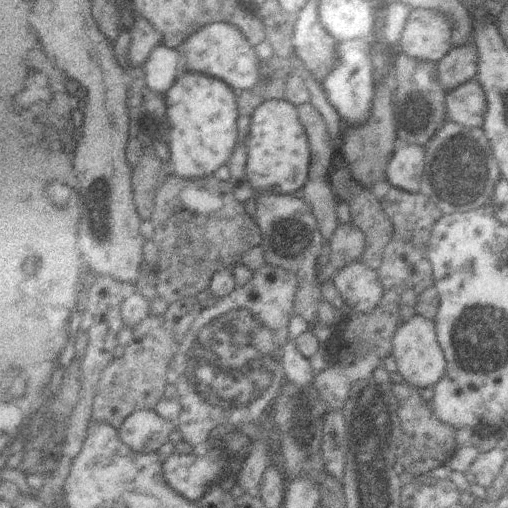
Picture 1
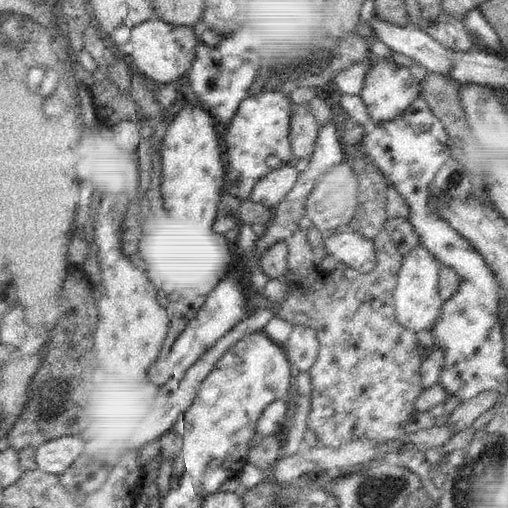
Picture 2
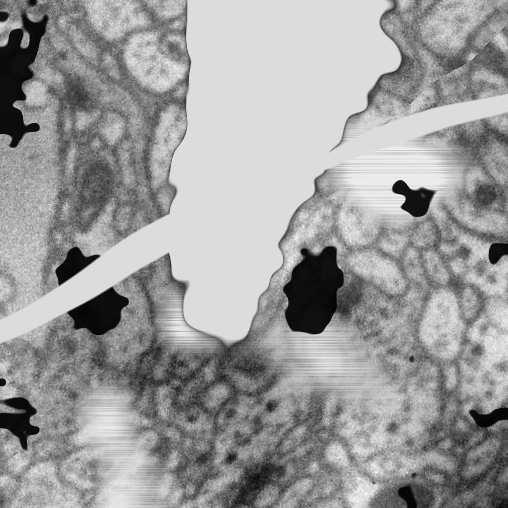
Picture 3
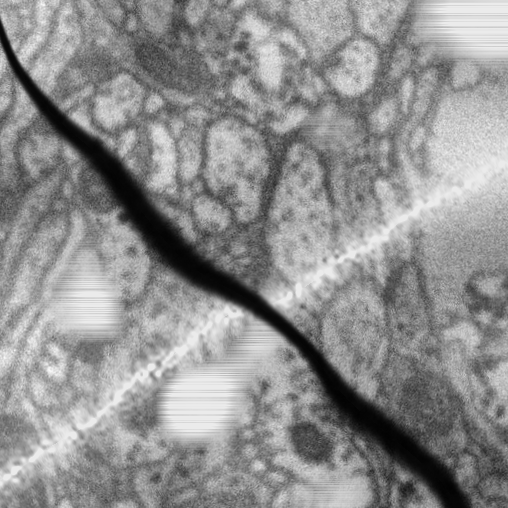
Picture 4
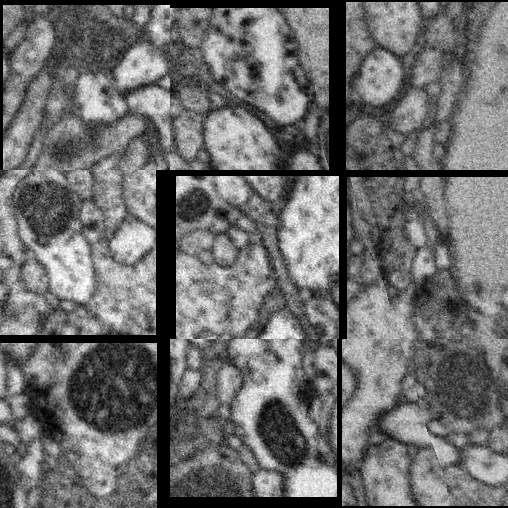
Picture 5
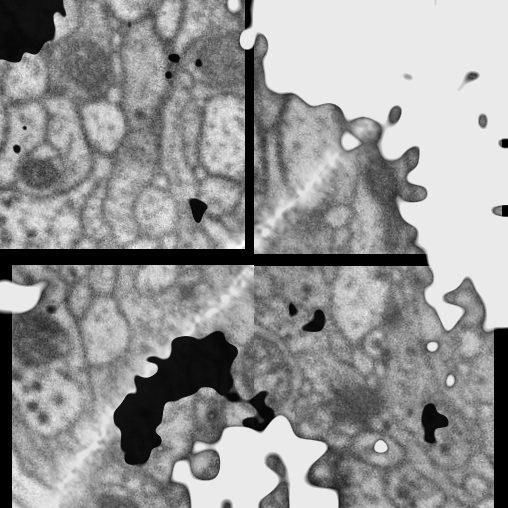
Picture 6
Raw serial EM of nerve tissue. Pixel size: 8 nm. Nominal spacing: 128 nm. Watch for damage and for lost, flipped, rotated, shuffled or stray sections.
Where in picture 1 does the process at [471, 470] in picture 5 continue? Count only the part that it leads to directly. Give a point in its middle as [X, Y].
[144, 432]

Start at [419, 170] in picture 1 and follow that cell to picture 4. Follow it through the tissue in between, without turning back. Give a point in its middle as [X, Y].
[115, 102]

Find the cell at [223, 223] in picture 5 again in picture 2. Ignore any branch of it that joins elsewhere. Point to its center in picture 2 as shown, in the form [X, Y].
[331, 206]

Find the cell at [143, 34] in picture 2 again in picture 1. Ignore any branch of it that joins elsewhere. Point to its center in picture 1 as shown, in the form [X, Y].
[219, 50]

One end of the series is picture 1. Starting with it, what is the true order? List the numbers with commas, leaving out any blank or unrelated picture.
1, 6, 3, 2, 4, 5

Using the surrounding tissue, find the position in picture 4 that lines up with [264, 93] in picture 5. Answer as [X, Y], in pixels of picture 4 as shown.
[271, 104]

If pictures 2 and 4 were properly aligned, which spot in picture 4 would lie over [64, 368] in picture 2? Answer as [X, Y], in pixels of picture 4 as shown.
[417, 379]

